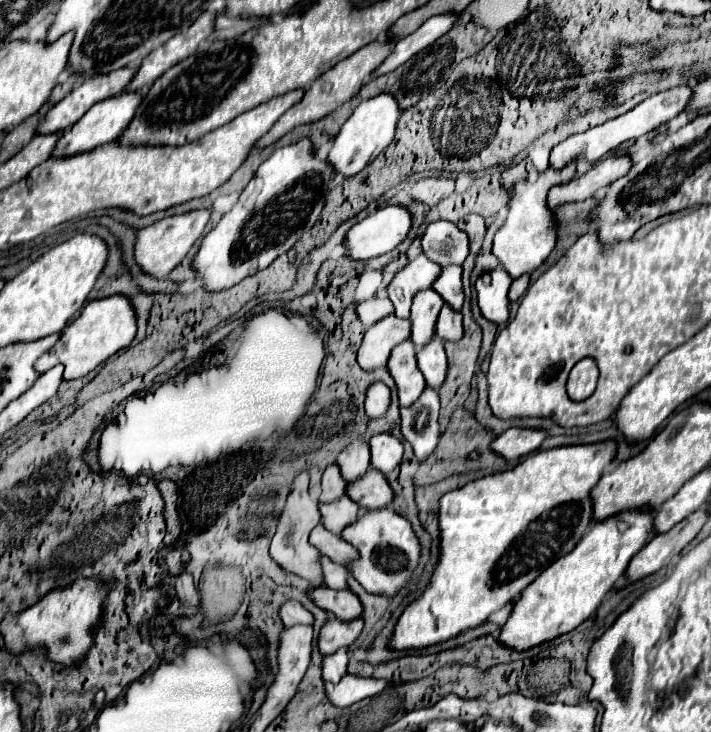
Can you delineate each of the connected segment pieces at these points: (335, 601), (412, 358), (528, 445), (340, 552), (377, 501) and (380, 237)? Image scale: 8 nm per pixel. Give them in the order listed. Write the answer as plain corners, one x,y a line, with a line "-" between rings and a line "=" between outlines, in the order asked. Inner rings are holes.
316,588
310,592
310,596
320,608
326,608
340,620
354,620
354,618
360,618
360,612
364,612
360,600
348,588
346,590
=
410,340
402,342
400,346
396,346
392,350
388,368
390,368
392,378
396,380
396,386
398,386
400,406
404,406
404,408
412,406
420,398
420,392
424,392
426,380
424,380
422,372
418,370
414,344
=
508,428
492,442
492,450
502,454
506,460
514,460
538,450
544,438
546,430
542,428
=
322,522
312,530
312,534
310,534
310,544
312,544
314,548
318,548
320,554
328,556
328,558
330,558
332,562
336,562
336,564
348,566
348,564
352,564
354,560
360,558
360,554
356,552
356,548
352,548
352,544
348,544
342,536
328,532
=
370,468
362,478
348,484
348,496
358,502
360,508
378,510
392,504
394,490
382,472
=
384,206
348,232
348,254
354,260
382,256
402,244
412,228
412,214
406,206

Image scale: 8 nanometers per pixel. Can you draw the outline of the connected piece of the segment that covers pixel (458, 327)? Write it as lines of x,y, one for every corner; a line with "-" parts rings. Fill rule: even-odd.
448,304
440,310
438,322
436,322
436,334
440,334
442,340
460,340
464,336
464,326
462,326
462,314
452,310

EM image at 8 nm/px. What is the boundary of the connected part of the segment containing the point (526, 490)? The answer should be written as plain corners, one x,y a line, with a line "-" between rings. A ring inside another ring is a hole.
614,438
610,440
604,440
604,442
594,442
594,444
574,444
574,446
556,446
552,450
542,450
542,452
536,452
536,454
530,454
526,456
522,462
518,462
512,470
506,470
506,472
496,472
496,474
488,474
488,476
482,476
474,482
468,482
456,490
450,490
442,496
440,500
440,562
434,570
434,576
432,576
432,582
428,584
428,588
424,590
424,594
414,600
400,616
398,624
396,624
396,630
394,630
394,636
390,640
390,646
392,648
398,648
398,650
404,650
404,648
424,648
424,646
432,646
432,644
438,644
438,642
444,642
444,640
450,640
454,638
456,634
460,634
462,630
468,630
468,628
474,628
478,624
482,624
490,614
494,614
496,610
500,610
506,602
514,600
520,596
520,592
532,584
532,580
536,580
536,576
540,576
540,572
544,572
544,568
548,568
548,564
556,562
560,556
566,556
568,552
572,552
572,548
578,544
578,540
584,536
584,532
592,526
592,512
594,512
594,500
592,500
592,488
598,484
604,468
616,458
616,450
618,450
618,442

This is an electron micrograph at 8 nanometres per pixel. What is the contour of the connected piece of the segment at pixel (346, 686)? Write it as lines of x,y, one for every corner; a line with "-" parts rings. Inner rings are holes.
346,674
338,684
326,682
326,694
334,706
344,708
354,702
360,702
362,698
376,696
384,686
388,686
388,680

